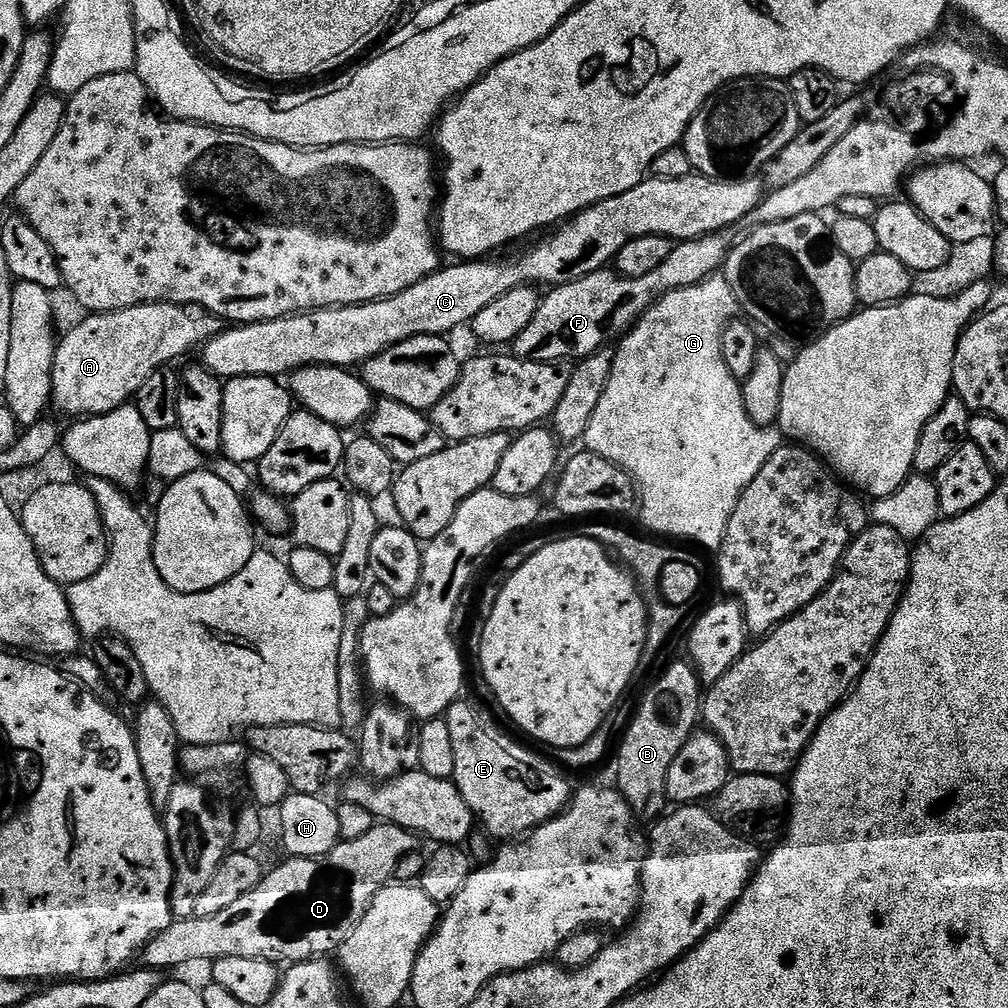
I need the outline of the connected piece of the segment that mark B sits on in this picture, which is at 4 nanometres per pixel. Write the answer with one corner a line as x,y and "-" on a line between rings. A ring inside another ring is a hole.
673,659
668,667
647,685
648,693
641,698
632,720
630,716
627,721
622,739
614,752
615,787
640,818
644,816
656,818
665,811
666,774
670,770
670,762
678,758
678,750
686,746
686,742
692,733
697,731
702,720
700,677
696,675
695,668
687,659
680,659

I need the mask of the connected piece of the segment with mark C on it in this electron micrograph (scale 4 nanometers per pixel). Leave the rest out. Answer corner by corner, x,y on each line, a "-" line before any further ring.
699,174
686,178
670,178
657,180
646,178
634,190
626,190
626,194
606,198
594,206
584,208
575,216
563,221
545,240
540,240
529,252
521,256
512,256
509,260
497,258
481,258
467,262
452,262
452,265
441,267
430,273
425,280
402,290
397,296
387,296
385,300
371,300
369,304
351,304
345,308
317,308
315,312
302,312
295,316
283,316
277,320
261,320
259,324
242,324
225,327
216,337
202,349
203,367
209,368
215,376
231,378
234,376
271,376
283,377
305,368
311,364
332,364
336,368
351,369
363,366
367,360
382,354
390,346
398,342
406,342
419,336
447,337
455,328
471,325
472,319
494,298
502,298
502,294
510,294
515,288
529,286
555,286
569,284
578,278
586,278
586,274
607,269
615,261
618,250
626,246
626,242
634,242
634,238
646,238
650,234
665,236
667,240
697,240
703,236
712,236
715,232
728,230
731,224
739,220
747,221
752,212
760,205
766,195
766,184
760,176
751,176
748,180
715,180

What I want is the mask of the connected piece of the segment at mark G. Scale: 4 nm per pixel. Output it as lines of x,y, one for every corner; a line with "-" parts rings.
723,274
708,276
702,282
694,286
679,288
673,292
668,292
660,297
631,328
626,335
615,345
612,358
612,369
610,370
610,382
606,382
606,391
602,393
602,398
598,398
598,407
594,409
594,415
590,417
590,426
586,426
586,434
582,441
583,447
589,452
598,454
610,462
614,462
620,468
627,470
638,489
638,513
644,519
644,524
652,532
661,532
664,536
684,536
685,541
695,542
701,549
719,549
720,543
724,540
726,526
734,514
734,506
738,498
754,482
758,470
766,466
769,453
748,452
752,448
752,443
756,440
756,425
746,414
744,403
742,402
741,381
730,374
726,362
722,358
722,334
724,327
737,319
738,305
734,298
734,290
730,290
730,282
726,282

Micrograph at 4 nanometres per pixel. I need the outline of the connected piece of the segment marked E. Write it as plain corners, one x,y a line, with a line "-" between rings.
467,699
455,700
444,713
443,720
446,726
450,726
450,742
454,746
454,781
457,790
462,794
466,806
470,806
473,817
492,836
497,836
500,842
508,842
513,838
523,837
525,834
544,824
554,816
559,816
568,806
569,800
574,795
573,785
568,785
563,780
561,773
556,770
552,772
539,772
532,768
532,756
523,752
516,744
508,740
499,740
492,736
486,721
480,717
480,712
472,704
467,704

